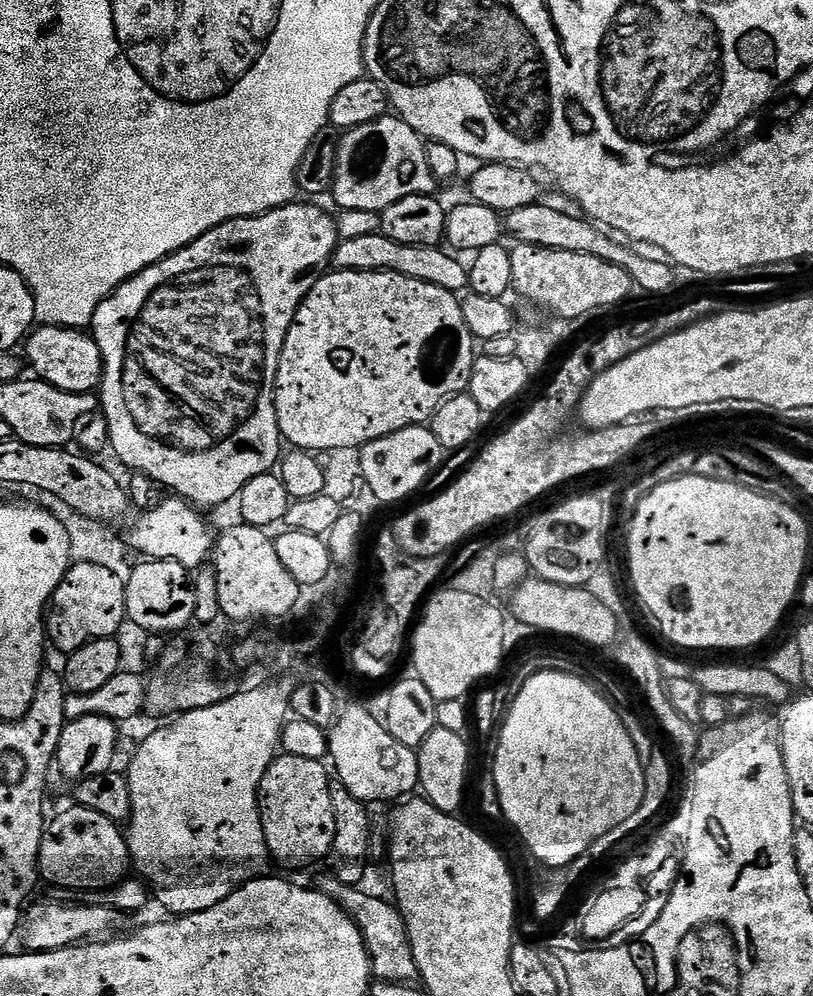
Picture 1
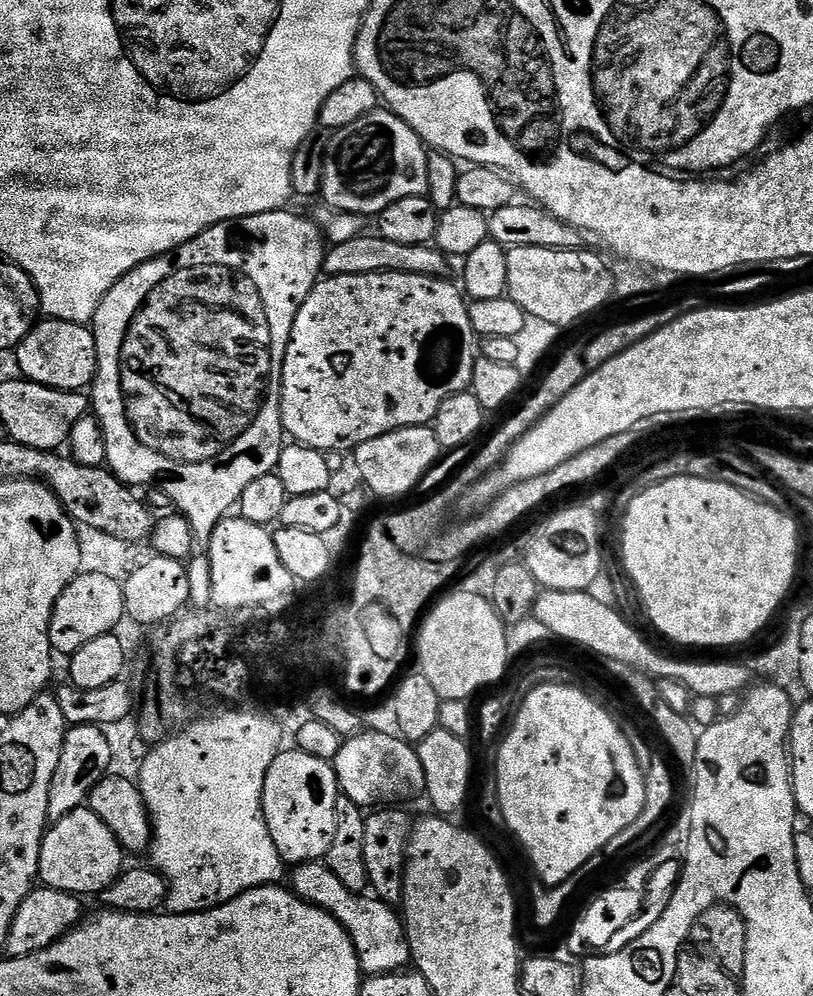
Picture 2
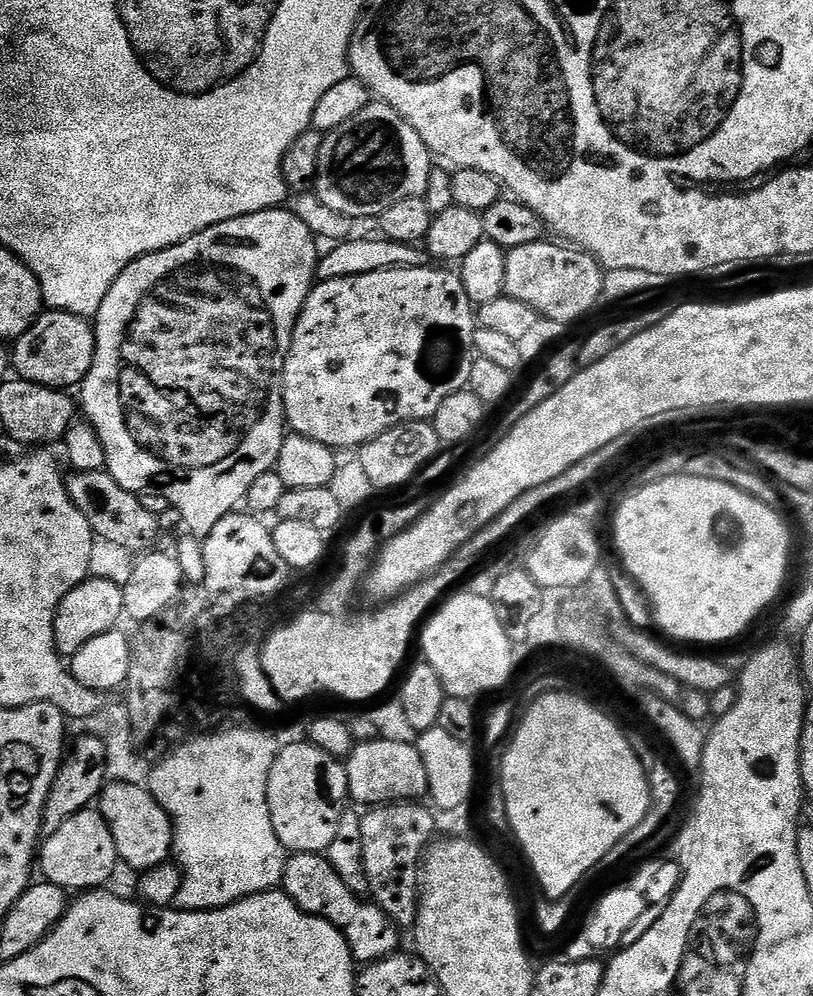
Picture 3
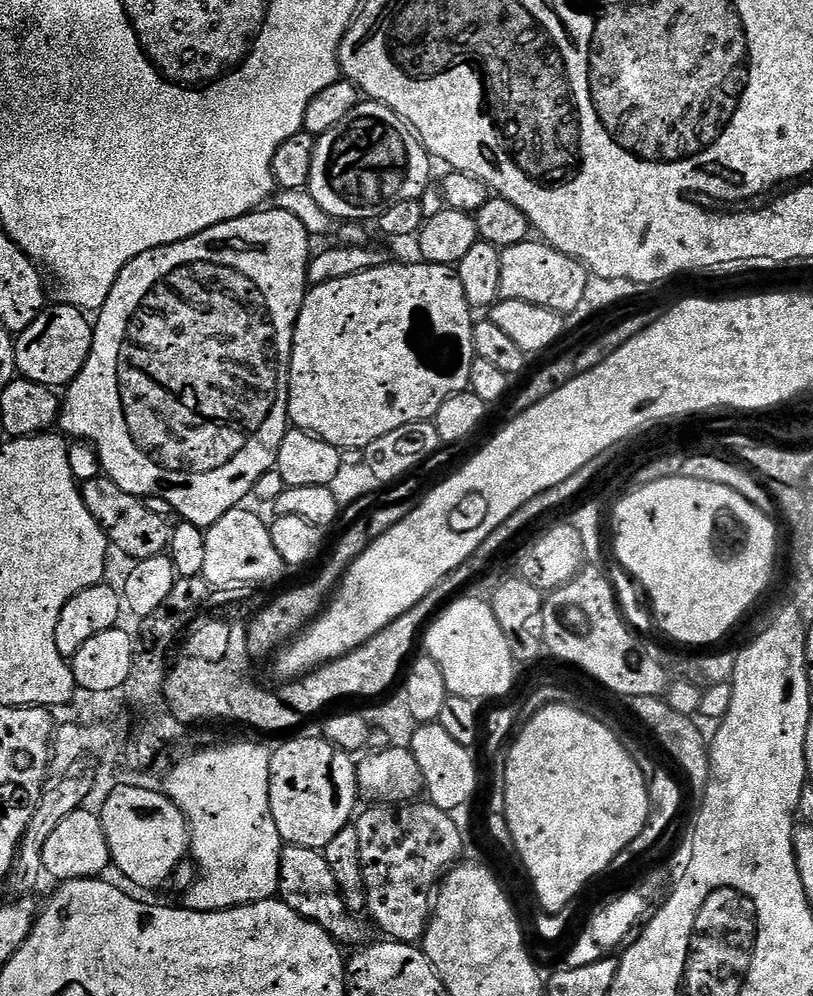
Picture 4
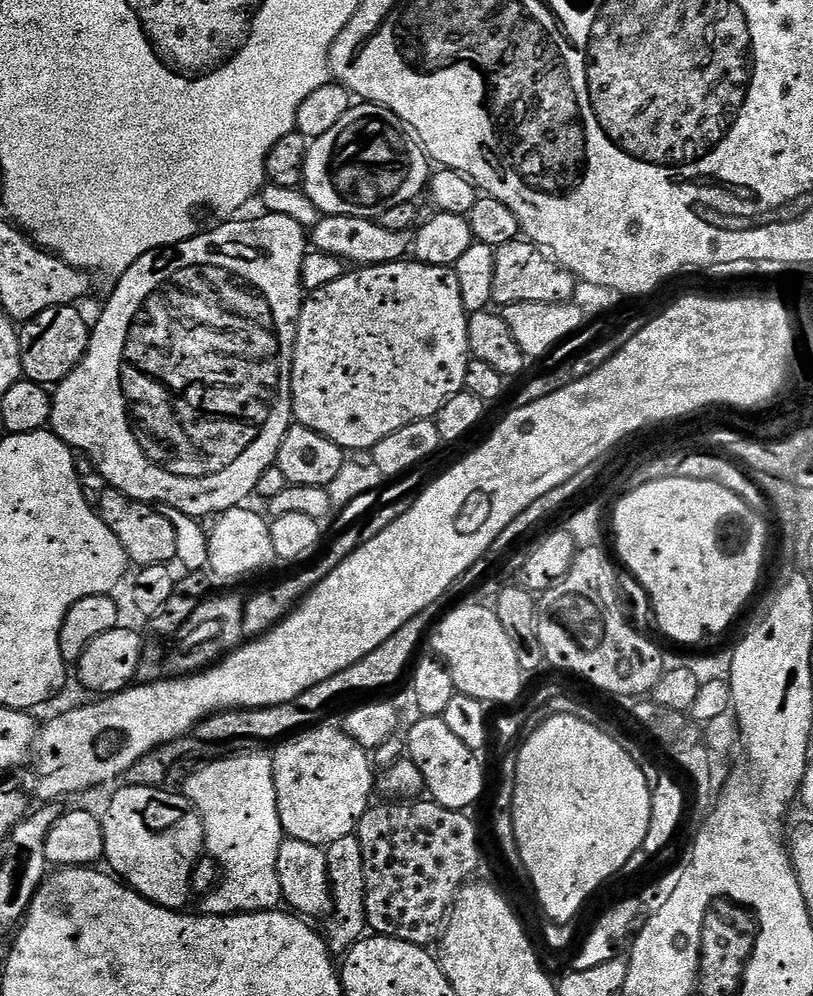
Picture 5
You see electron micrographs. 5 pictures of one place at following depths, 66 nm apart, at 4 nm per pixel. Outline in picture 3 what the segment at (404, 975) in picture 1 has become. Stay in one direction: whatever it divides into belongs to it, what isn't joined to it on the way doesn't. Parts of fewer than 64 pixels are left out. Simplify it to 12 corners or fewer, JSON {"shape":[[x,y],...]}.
{"shape":[[289,855],[282,891],[329,920],[357,965],[397,955],[401,929],[327,855]]}

